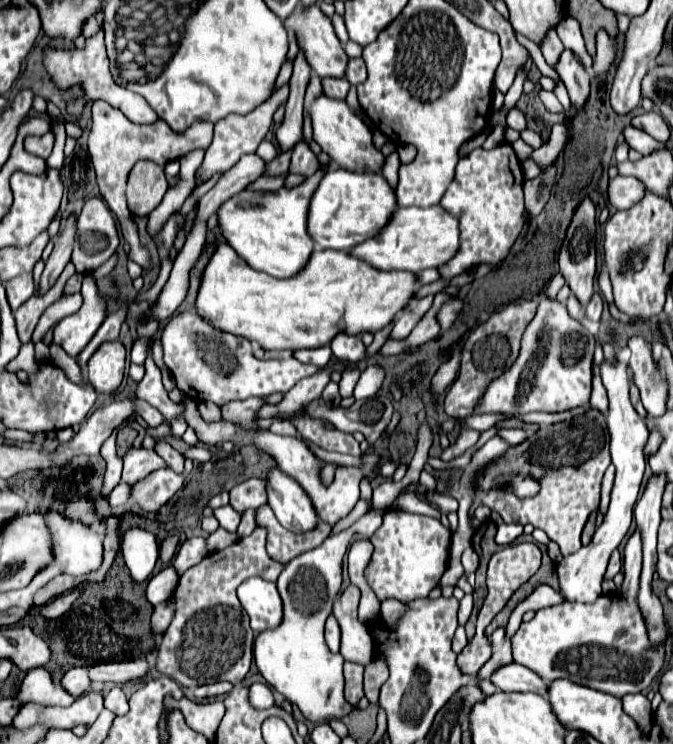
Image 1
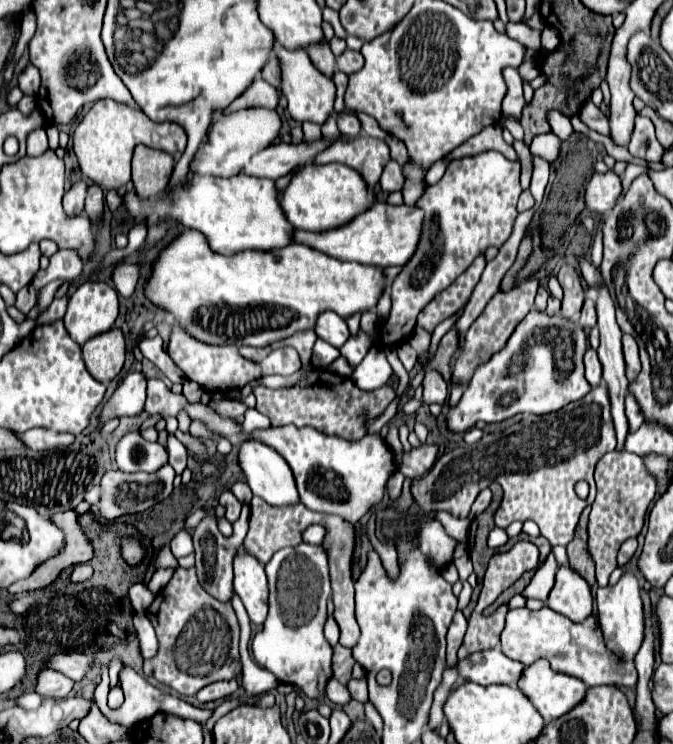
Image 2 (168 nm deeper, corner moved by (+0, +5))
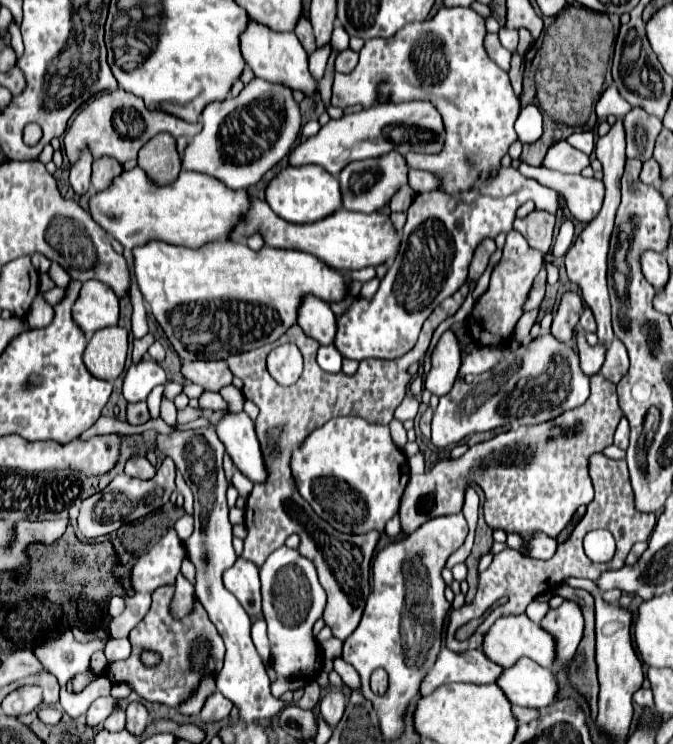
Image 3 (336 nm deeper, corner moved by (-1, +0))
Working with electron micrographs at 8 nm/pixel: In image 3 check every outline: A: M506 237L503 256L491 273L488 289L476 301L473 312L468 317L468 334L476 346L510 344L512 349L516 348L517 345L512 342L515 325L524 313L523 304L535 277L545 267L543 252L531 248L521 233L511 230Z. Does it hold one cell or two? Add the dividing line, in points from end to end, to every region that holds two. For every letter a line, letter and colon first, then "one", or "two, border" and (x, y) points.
A: one

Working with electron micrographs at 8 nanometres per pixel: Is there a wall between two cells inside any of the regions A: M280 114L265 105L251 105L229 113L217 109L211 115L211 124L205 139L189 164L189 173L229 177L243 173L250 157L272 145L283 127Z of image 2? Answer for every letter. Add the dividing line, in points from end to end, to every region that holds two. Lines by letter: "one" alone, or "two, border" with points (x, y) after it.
A: one

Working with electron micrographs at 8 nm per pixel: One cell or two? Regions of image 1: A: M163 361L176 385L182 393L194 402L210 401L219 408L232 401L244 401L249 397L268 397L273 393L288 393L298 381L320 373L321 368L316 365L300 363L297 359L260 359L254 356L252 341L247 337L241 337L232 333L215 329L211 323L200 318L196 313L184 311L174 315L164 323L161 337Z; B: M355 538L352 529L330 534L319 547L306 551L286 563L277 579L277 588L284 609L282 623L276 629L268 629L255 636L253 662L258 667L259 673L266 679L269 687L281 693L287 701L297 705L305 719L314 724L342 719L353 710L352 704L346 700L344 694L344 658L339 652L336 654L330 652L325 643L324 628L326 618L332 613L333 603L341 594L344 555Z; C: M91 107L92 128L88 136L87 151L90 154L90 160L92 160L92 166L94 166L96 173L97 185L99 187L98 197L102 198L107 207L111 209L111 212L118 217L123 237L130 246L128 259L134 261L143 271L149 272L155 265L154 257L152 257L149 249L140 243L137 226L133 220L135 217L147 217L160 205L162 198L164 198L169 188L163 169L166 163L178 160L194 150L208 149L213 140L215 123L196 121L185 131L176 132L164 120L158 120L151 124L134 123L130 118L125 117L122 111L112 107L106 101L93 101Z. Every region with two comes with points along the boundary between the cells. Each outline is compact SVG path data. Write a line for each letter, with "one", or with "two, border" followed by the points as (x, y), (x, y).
A: one
B: one
C: two, border (163, 167), (151, 160), (140, 159), (129, 170), (124, 187), (124, 200), (133, 218)

